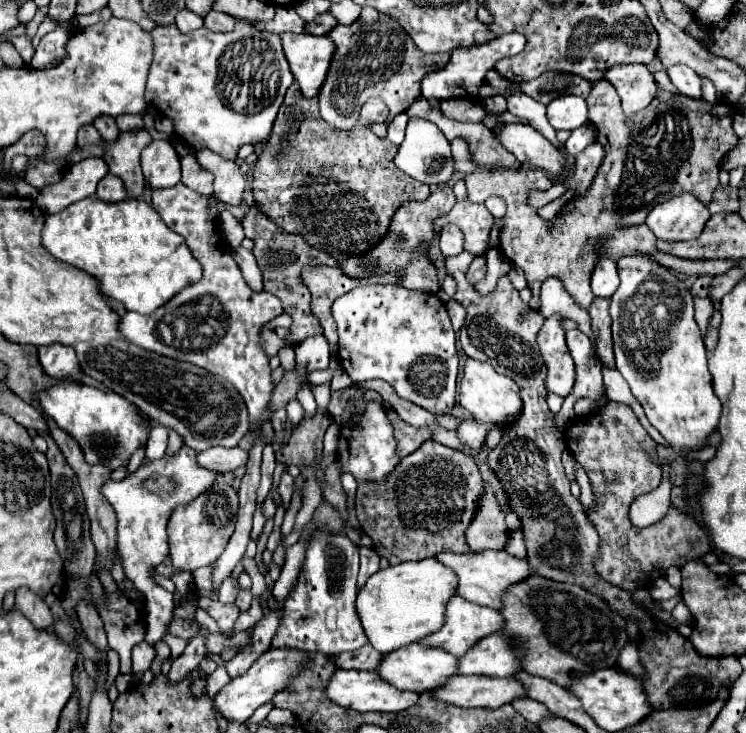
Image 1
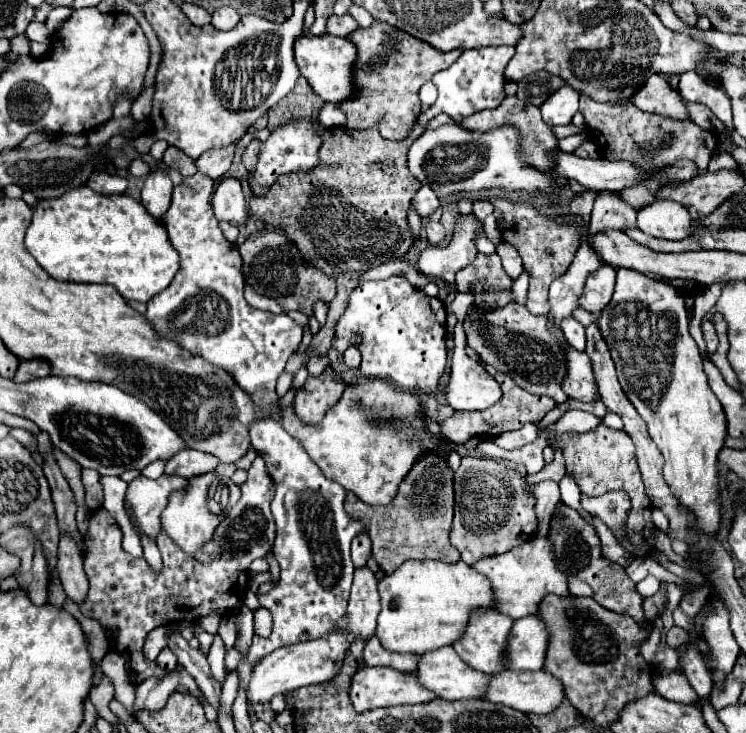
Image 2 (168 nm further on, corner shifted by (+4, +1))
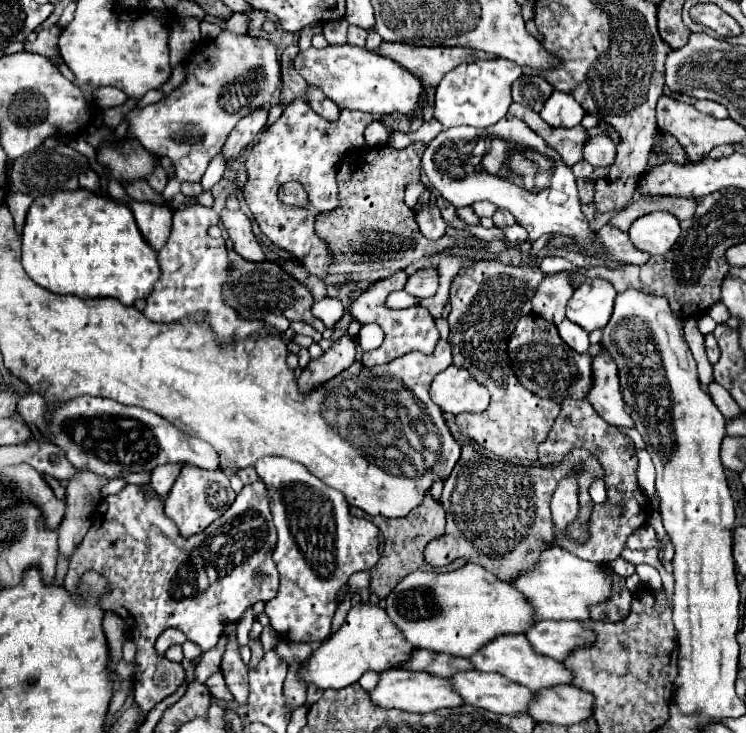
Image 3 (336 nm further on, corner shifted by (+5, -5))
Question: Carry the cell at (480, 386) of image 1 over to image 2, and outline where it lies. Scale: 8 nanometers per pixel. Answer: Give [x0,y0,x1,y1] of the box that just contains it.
[446,334,502,410]

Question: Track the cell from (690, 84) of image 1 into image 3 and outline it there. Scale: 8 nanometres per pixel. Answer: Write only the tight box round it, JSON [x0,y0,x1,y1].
[695,100,729,118]

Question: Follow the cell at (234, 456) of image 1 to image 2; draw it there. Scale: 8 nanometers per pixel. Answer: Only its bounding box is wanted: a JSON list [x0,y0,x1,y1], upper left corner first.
[166,448,220,478]

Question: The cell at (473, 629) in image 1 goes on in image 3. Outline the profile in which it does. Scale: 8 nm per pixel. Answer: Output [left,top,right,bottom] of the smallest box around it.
[471,636,573,692]

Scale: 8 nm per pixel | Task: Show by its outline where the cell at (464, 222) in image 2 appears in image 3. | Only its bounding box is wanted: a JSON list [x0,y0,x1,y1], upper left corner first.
[405,268,439,300]

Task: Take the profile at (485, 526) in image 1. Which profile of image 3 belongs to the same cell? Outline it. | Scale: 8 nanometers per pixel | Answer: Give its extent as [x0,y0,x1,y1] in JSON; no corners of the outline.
[427,442,603,582]

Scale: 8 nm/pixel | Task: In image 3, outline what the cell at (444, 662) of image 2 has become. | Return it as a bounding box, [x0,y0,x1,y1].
[451,670,535,716]

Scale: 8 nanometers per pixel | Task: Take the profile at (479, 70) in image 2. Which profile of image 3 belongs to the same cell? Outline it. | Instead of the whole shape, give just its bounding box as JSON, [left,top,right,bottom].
[435,58,521,128]

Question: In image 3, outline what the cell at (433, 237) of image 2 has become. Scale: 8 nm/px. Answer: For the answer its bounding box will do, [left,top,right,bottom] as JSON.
[417,204,445,240]

